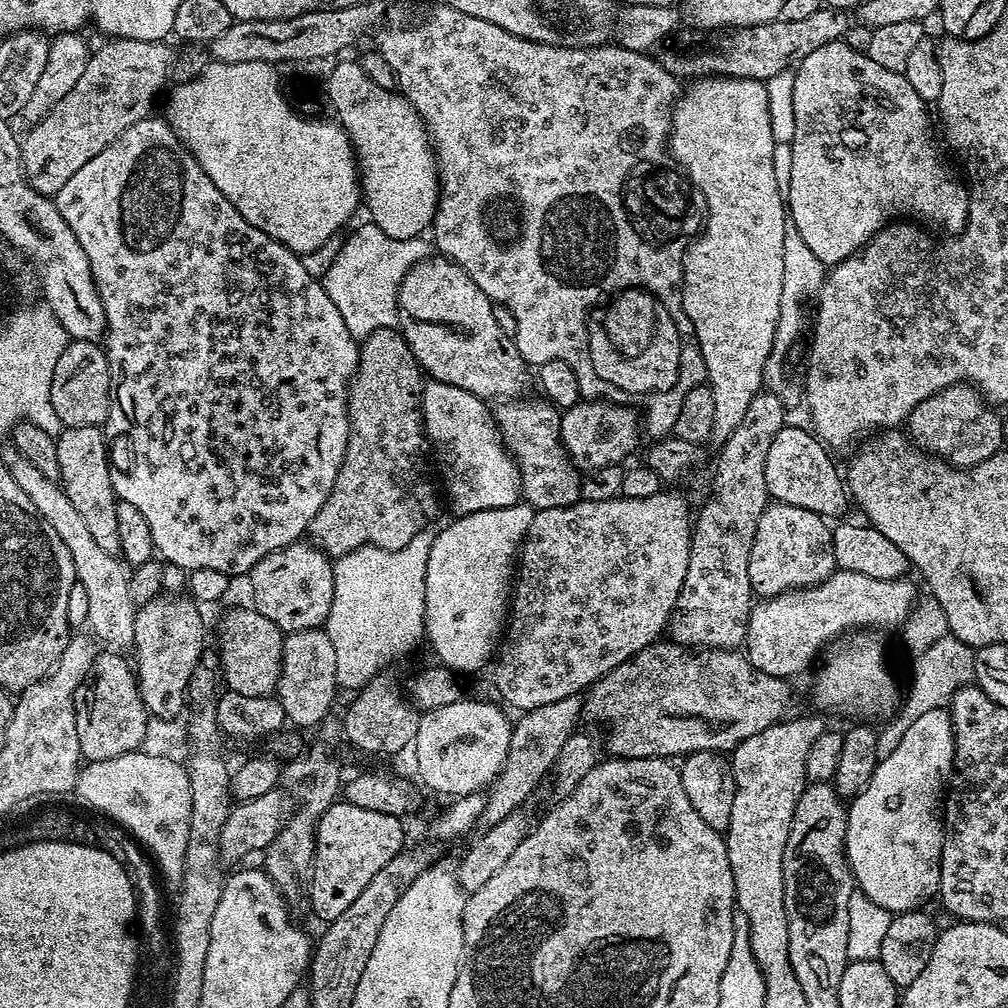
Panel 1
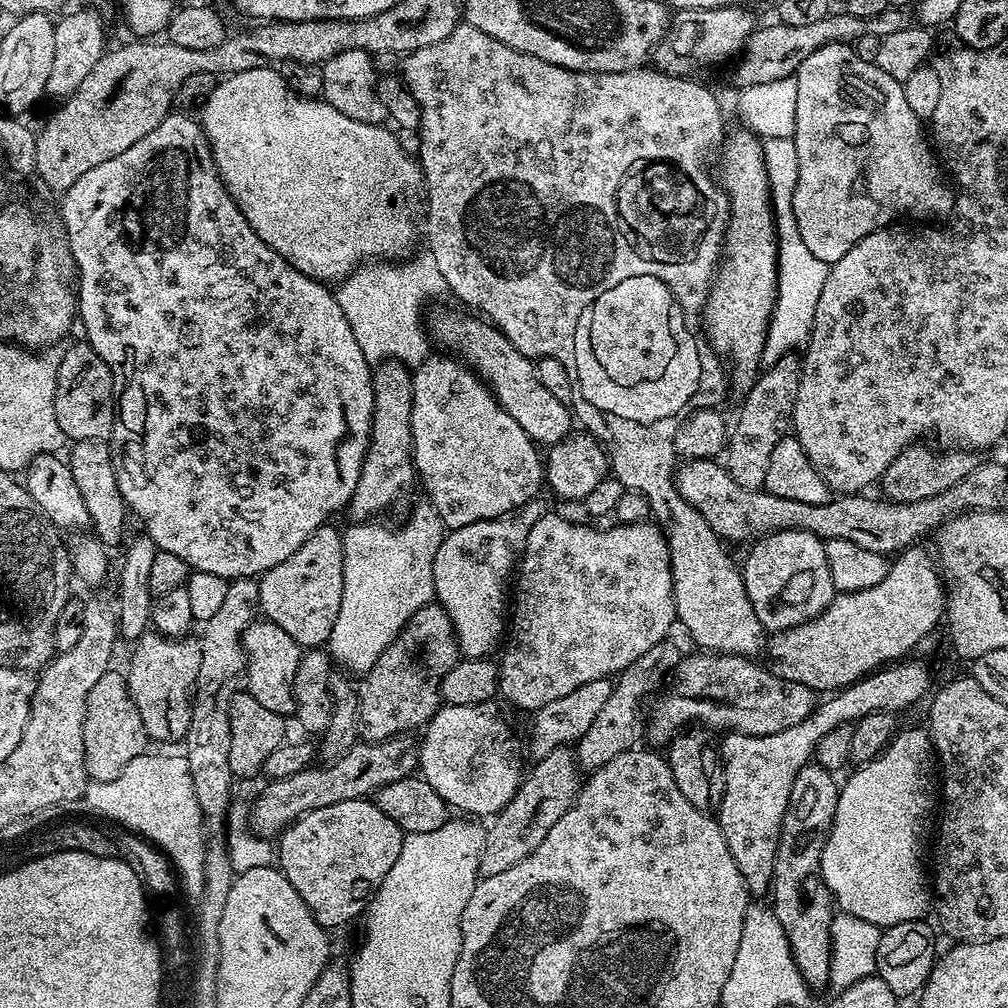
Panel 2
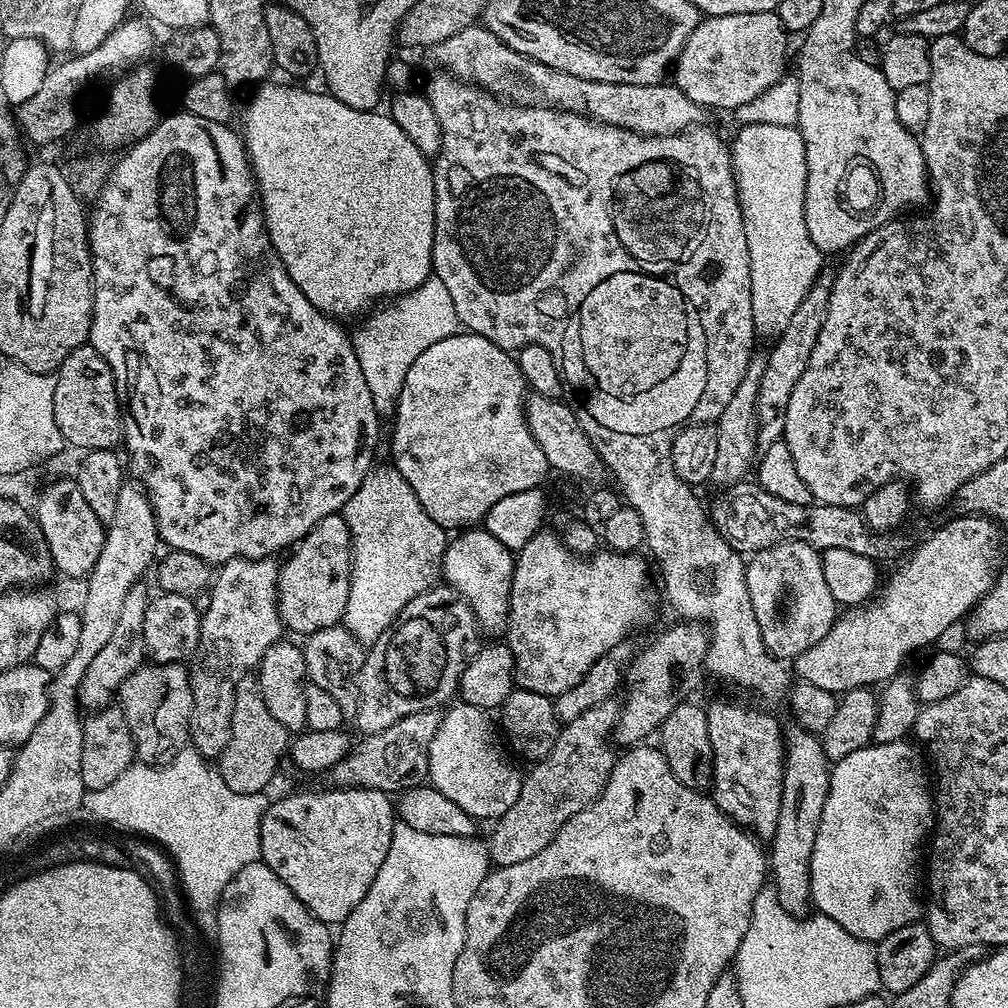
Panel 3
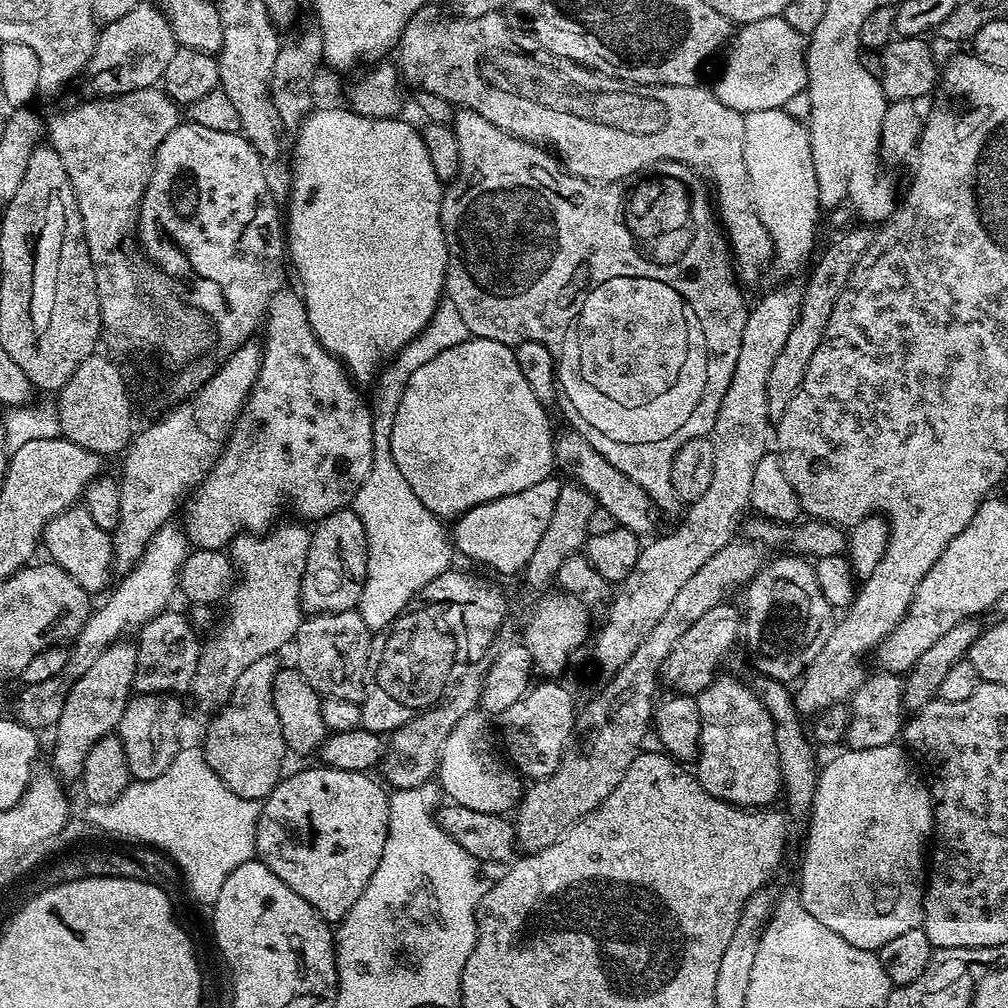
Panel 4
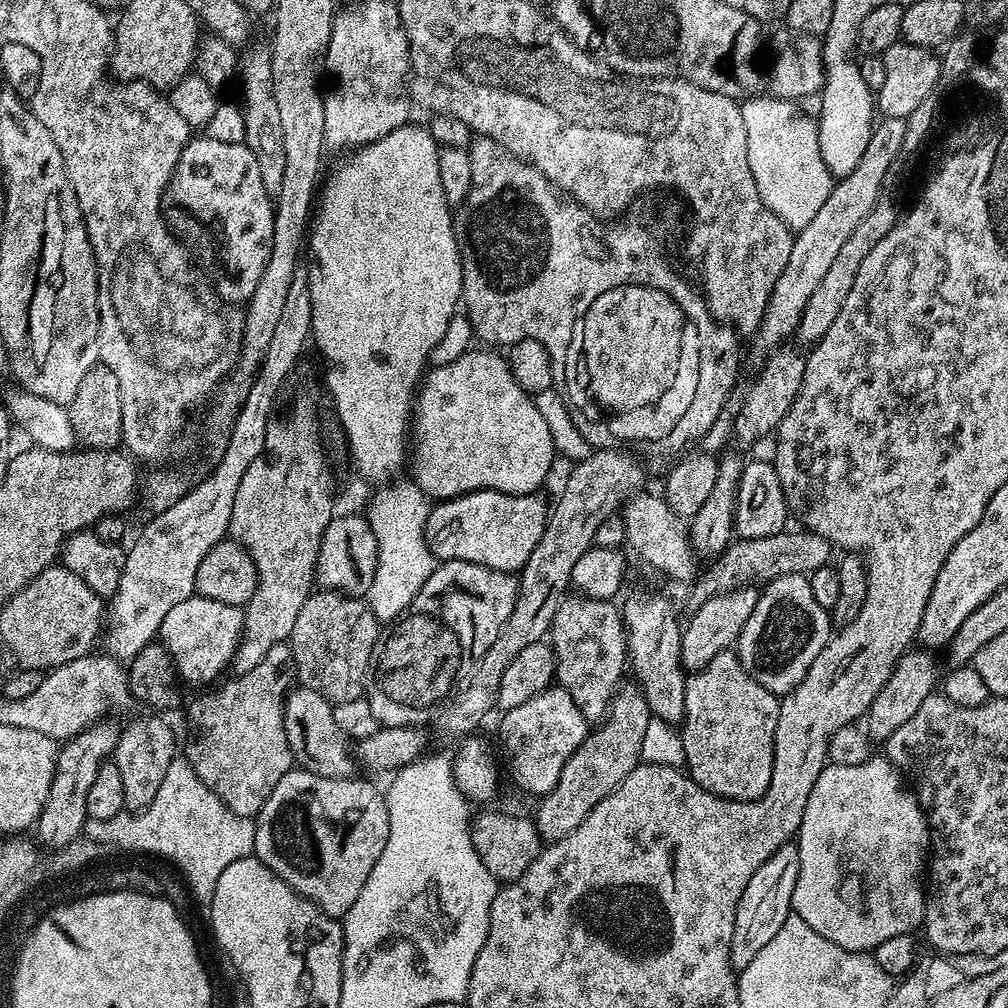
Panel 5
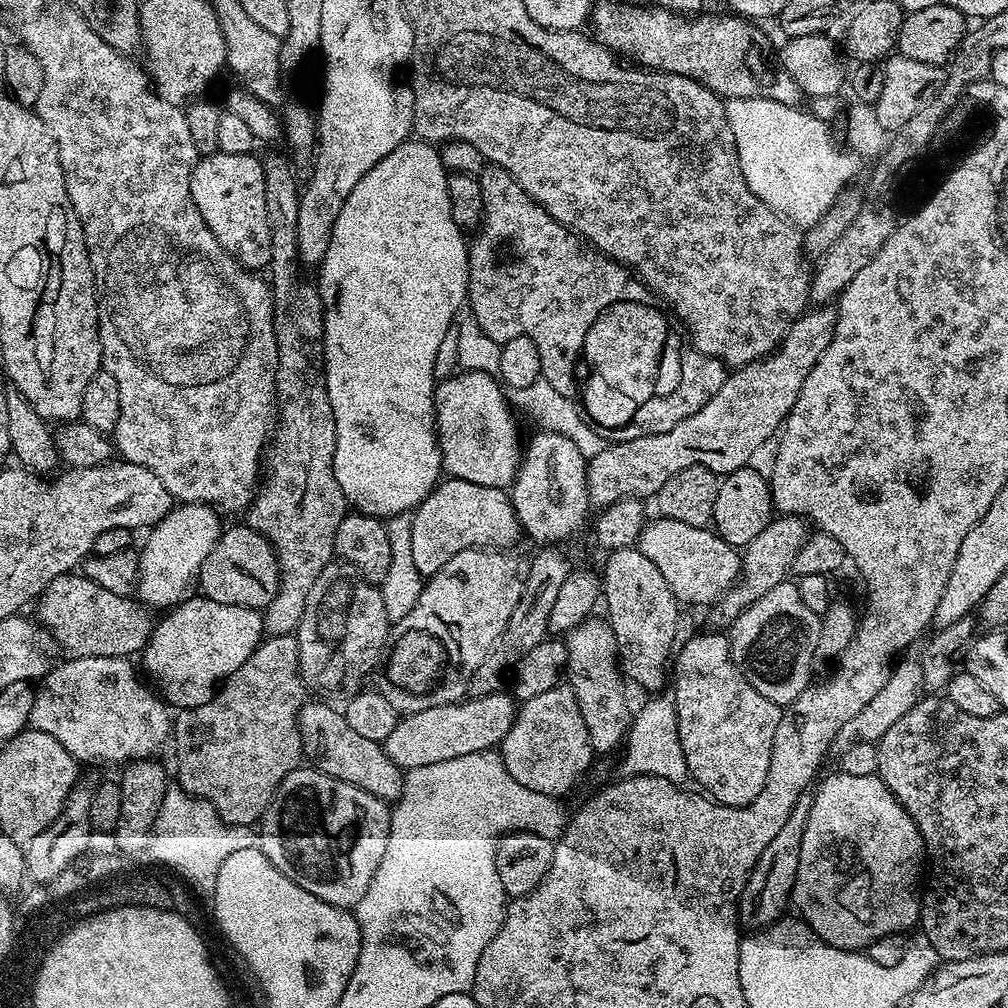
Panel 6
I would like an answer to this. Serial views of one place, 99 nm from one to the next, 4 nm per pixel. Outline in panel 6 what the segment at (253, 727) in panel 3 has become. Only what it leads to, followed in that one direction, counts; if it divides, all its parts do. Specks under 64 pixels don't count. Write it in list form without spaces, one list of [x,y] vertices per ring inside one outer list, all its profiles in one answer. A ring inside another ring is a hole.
[[[295,635],[268,636],[261,640],[259,646],[254,650],[254,654],[250,654],[250,658],[246,658],[246,662],[242,662],[242,666],[238,666],[238,670],[234,670],[234,674],[230,674],[228,679],[220,685],[213,700],[197,708],[186,708],[175,713],[174,744],[176,740],[176,772],[174,768],[174,776],[175,779],[176,776],[180,779],[177,780],[179,787],[183,788],[185,792],[189,792],[191,796],[197,796],[199,800],[210,802],[210,806],[214,806],[214,810],[226,823],[255,825],[263,817],[265,810],[268,809],[268,803],[276,797],[276,791],[280,788],[280,783],[294,769],[301,767],[304,760],[304,747],[300,737],[300,711],[306,703],[304,692],[306,693],[306,685],[304,679],[300,677],[298,642]]]

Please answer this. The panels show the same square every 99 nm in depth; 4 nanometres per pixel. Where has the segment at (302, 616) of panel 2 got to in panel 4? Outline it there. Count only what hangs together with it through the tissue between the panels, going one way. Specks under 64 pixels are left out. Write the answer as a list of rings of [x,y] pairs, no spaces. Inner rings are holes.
[[[346,507],[319,521],[311,533],[312,541],[300,587],[301,609],[308,614],[353,611],[359,605],[362,586],[366,582],[368,547],[362,518],[358,518],[351,507]]]

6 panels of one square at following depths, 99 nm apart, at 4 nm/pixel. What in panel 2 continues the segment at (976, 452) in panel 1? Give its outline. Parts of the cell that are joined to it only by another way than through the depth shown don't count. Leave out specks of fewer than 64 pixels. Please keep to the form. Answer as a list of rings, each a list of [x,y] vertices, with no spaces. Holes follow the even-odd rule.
[[[924,442],[909,444],[886,466],[886,470],[880,476],[878,488],[881,488],[883,499],[894,504],[909,504],[918,502],[922,498],[930,498],[942,494],[942,490],[950,490],[966,474],[973,472],[982,460],[975,451],[972,450],[936,450],[940,452],[931,452],[924,445]]]

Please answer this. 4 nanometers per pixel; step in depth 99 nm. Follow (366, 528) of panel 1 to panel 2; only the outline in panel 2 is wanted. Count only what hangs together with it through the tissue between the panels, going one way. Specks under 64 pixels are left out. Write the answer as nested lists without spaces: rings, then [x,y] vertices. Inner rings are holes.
[[[398,360],[383,361],[372,373],[372,432],[362,462],[358,484],[354,486],[346,512],[356,522],[368,522],[379,512],[392,508],[417,483],[416,465],[412,463],[412,372]]]

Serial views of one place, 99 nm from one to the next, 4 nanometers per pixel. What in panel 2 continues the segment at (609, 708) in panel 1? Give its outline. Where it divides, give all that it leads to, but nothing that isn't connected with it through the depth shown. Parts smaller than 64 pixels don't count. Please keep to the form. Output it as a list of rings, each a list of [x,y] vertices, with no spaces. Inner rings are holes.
[[[696,650],[693,651],[693,656],[685,655],[681,659],[680,663],[676,665],[674,669],[674,677],[676,681],[672,684],[672,689],[657,702],[652,708],[652,716],[647,717],[646,720],[646,736],[650,741],[653,740],[656,744],[661,746],[667,745],[669,741],[673,739],[681,730],[687,729],[689,726],[703,726],[709,730],[717,730],[716,728],[724,728],[725,733],[729,732],[741,732],[742,734],[750,734],[751,736],[765,736],[766,734],[778,734],[778,730],[790,730],[790,726],[798,726],[798,722],[802,722],[809,714],[814,711],[818,703],[817,693],[813,692],[812,689],[802,686],[798,682],[790,682],[786,678],[781,676],[775,676],[767,667],[764,668],[760,664],[755,664],[755,659],[746,656],[729,656],[727,654],[721,654],[719,652],[710,652],[707,650]]]

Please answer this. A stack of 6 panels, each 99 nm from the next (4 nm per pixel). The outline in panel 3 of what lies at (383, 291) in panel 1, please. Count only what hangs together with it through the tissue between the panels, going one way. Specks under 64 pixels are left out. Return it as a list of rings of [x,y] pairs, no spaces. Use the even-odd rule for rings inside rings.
[[[433,274],[413,292],[381,303],[375,310],[369,311],[363,320],[364,325],[351,333],[352,349],[358,358],[358,366],[362,366],[366,386],[370,386],[374,410],[382,418],[392,418],[395,417],[402,382],[406,382],[410,366],[414,366],[415,360],[429,346],[434,346],[434,342],[442,342],[442,338],[450,338],[456,333],[461,327],[458,310],[454,310],[454,302],[446,285]]]

